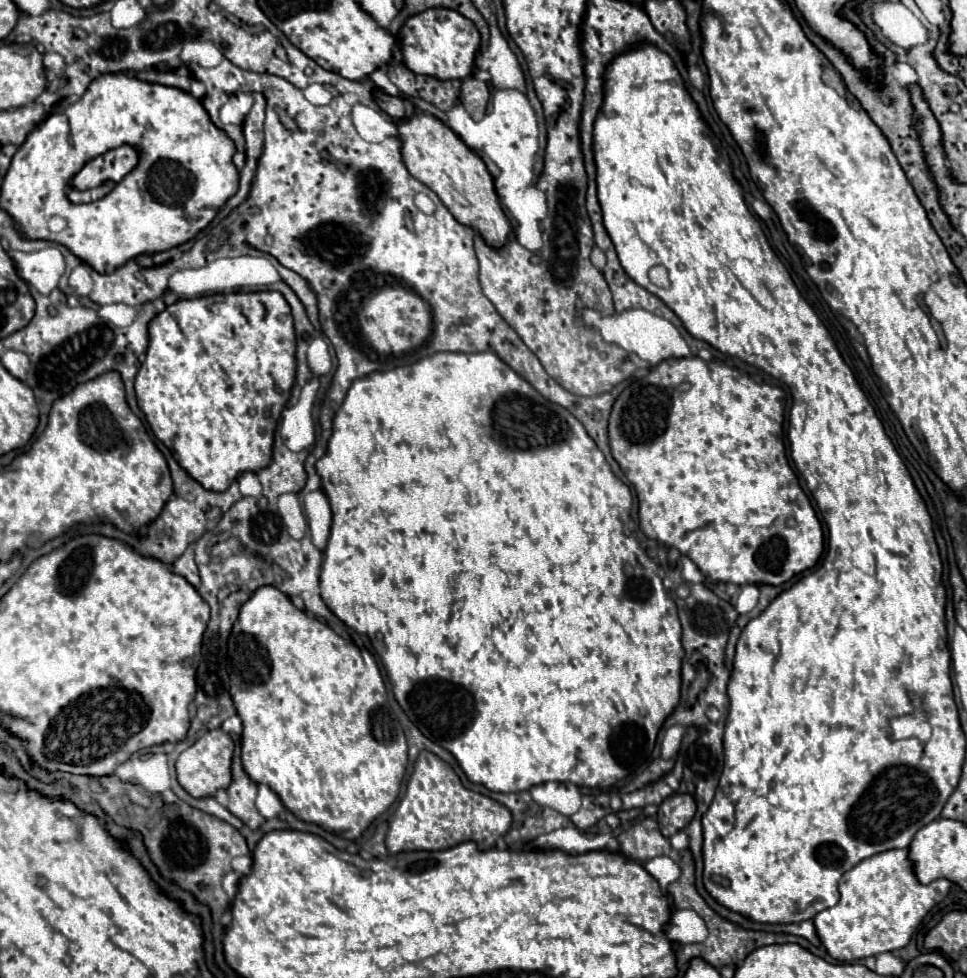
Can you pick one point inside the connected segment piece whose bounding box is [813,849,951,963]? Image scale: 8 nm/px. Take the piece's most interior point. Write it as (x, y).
(881, 904)

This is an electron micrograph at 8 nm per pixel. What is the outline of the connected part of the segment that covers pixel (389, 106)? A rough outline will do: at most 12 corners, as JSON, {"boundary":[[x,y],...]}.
{"boundary":[[377,91],[377,105],[395,121],[407,119],[401,97]]}

